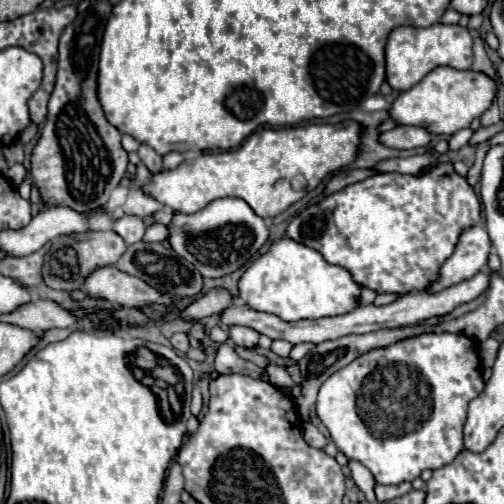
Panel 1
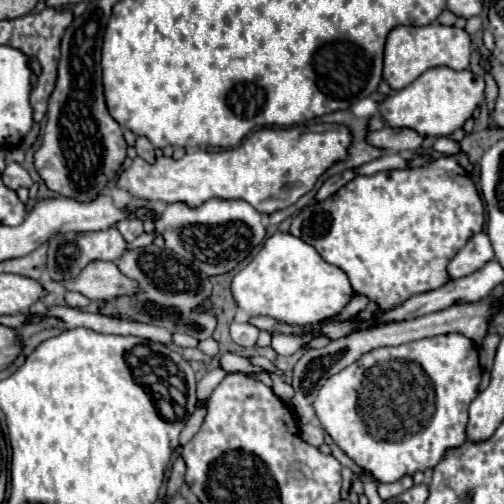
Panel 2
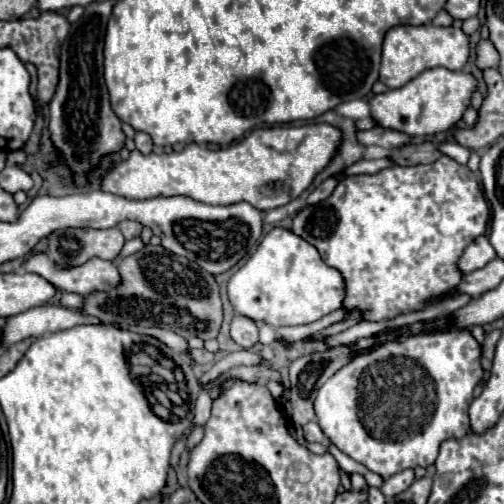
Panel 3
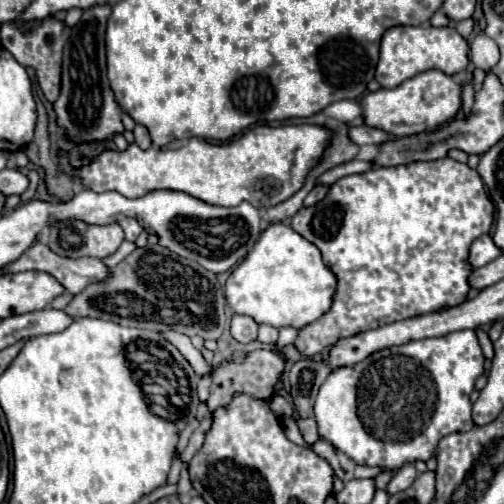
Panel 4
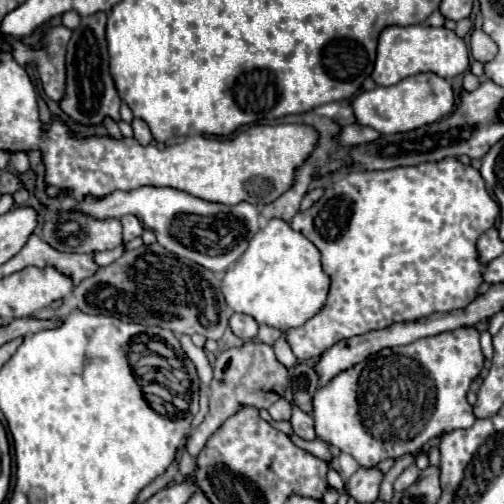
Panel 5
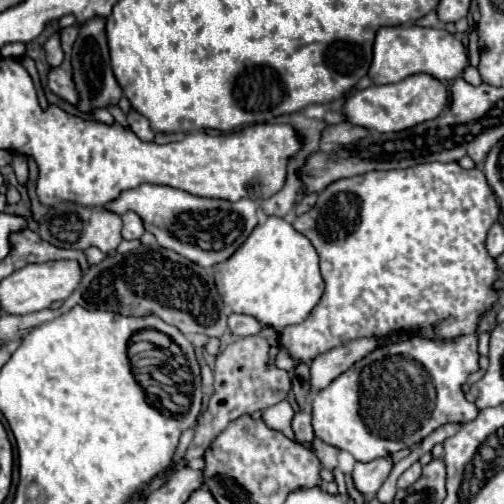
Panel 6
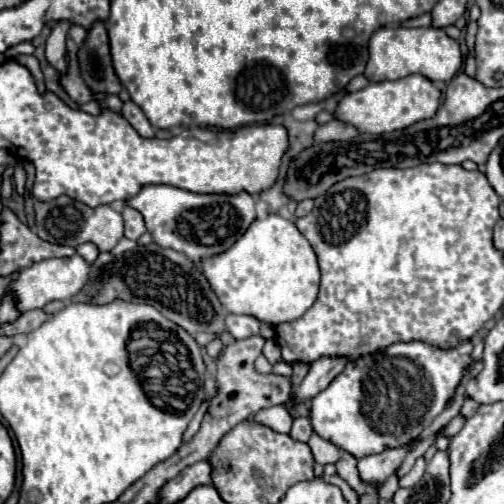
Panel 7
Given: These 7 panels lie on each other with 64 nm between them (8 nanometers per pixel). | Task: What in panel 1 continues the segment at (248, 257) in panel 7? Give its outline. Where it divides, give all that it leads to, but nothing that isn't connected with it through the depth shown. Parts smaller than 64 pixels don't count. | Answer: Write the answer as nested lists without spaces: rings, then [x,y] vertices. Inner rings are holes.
[[[286,236],[274,240],[270,248],[246,268],[238,280],[238,296],[252,310],[276,314],[286,322],[294,322],[352,312],[360,298],[360,286],[354,284],[346,268],[328,264],[320,252]]]

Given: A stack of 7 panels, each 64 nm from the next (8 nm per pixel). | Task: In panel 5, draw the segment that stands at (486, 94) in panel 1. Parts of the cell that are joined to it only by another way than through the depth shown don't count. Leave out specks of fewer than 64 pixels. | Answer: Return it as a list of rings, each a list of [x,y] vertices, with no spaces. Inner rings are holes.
[[[426,72],[408,76],[394,86],[376,86],[374,90],[364,90],[354,96],[350,106],[358,124],[370,126],[380,134],[396,134],[432,124],[442,116],[448,116],[454,110],[454,96],[448,80]]]

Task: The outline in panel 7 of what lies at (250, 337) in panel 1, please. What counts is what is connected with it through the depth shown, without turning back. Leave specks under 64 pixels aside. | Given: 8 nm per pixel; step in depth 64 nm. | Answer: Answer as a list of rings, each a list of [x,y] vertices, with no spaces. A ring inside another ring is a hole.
[[[228,314],[226,316],[226,330],[236,338],[244,340],[250,336],[256,336],[260,332],[260,322],[254,316],[238,316],[238,314]]]

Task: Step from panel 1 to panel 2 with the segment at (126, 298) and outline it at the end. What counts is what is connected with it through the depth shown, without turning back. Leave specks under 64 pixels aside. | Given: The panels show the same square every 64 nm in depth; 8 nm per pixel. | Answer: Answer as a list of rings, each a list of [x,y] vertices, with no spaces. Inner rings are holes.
[[[94,260],[76,276],[76,280],[64,280],[62,284],[66,290],[74,290],[84,294],[90,300],[112,300],[122,294],[136,292],[138,284],[128,280],[114,262]]]

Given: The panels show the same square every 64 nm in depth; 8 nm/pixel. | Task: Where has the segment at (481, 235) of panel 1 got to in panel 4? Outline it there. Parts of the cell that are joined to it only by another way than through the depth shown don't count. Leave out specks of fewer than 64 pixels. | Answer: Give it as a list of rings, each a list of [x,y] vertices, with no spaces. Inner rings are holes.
[[[484,234],[484,236],[480,236],[480,238],[476,238],[472,242],[472,248],[470,248],[470,264],[474,268],[480,268],[480,266],[492,262],[494,258],[498,258],[500,254],[502,252],[500,252],[500,248],[496,248],[492,236],[490,234]]]

